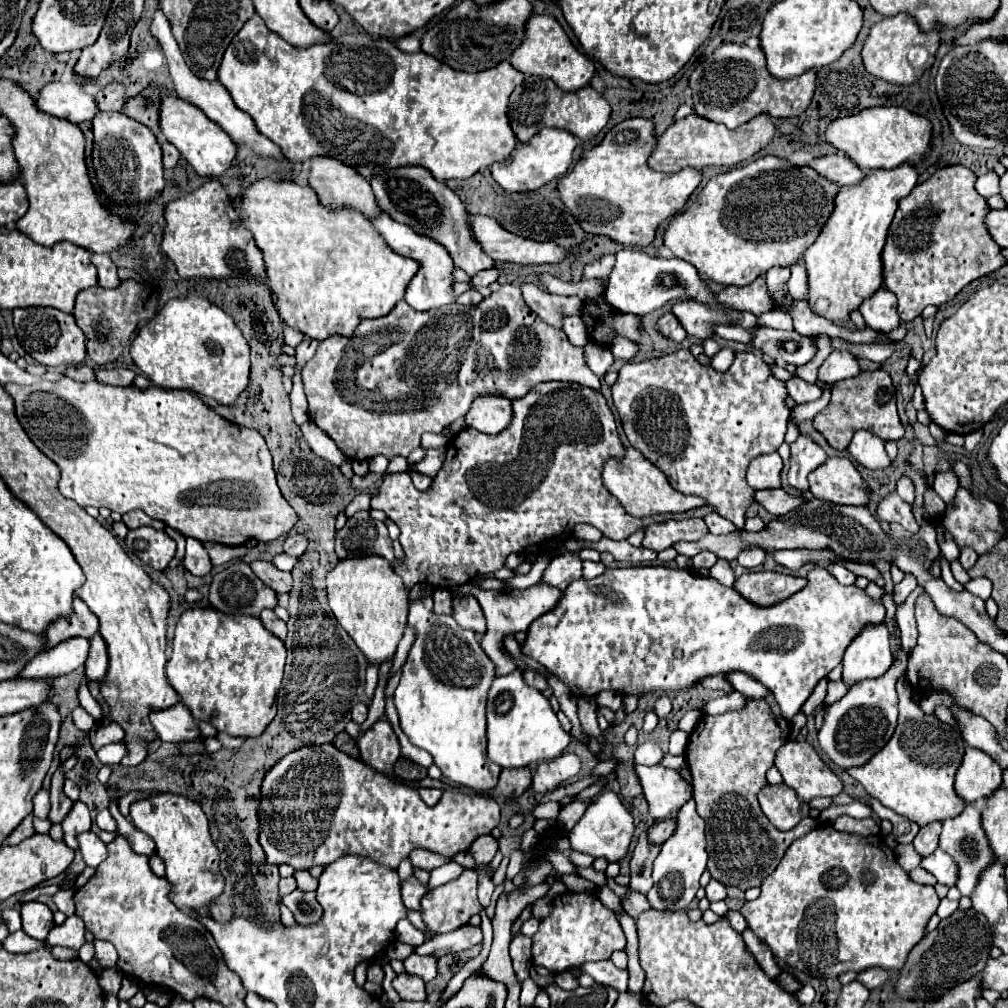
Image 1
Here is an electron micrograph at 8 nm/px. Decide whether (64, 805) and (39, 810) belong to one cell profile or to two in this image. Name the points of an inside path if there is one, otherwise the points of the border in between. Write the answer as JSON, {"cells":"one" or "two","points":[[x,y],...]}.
{"cells":"two","points":[[48,819],[51,810],[49,789]]}

